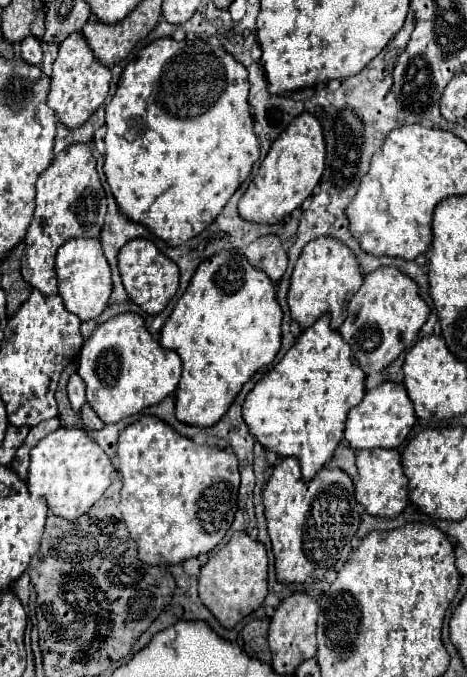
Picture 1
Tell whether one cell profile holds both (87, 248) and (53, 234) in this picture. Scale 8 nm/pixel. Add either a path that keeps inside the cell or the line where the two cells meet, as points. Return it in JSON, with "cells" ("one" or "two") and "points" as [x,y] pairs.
{"cells":"two","points":[[58,292],[55,263],[56,254],[59,250],[59,247],[61,247],[61,245],[64,245],[69,239],[72,238],[100,238]]}

